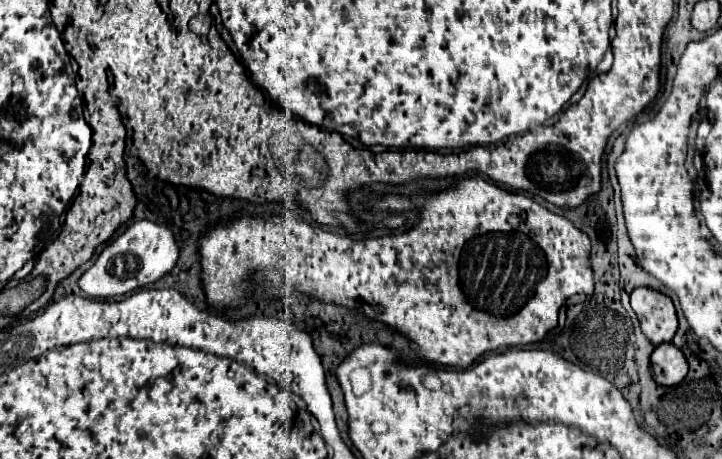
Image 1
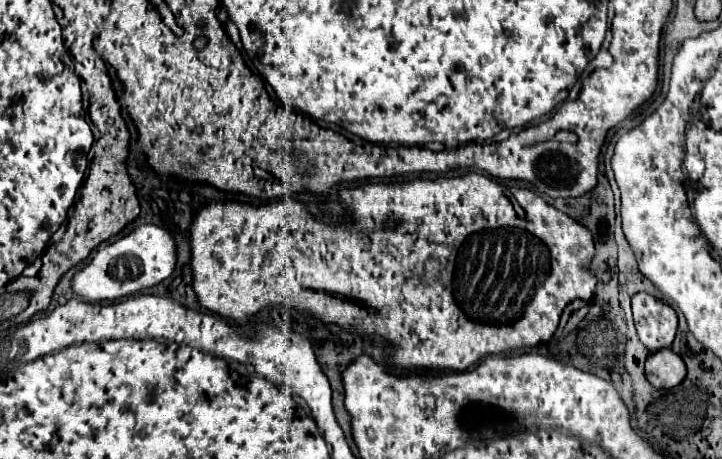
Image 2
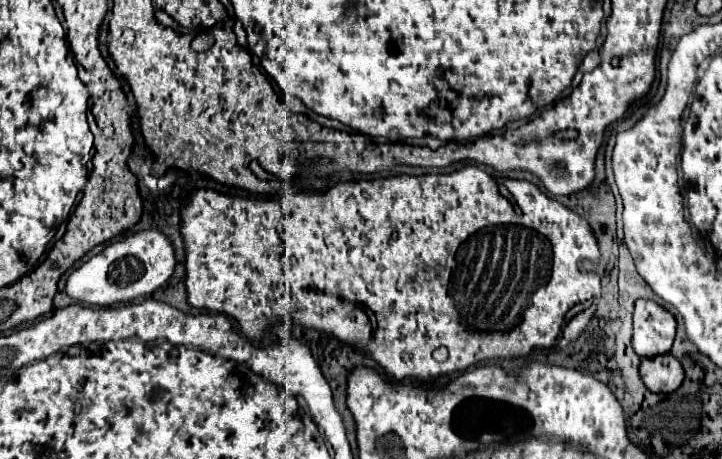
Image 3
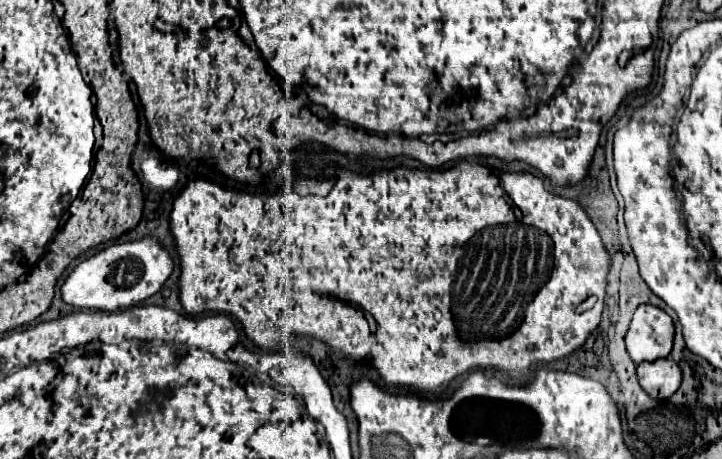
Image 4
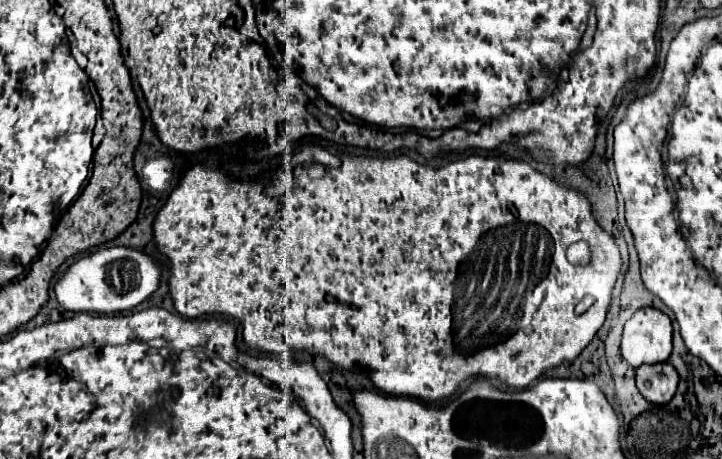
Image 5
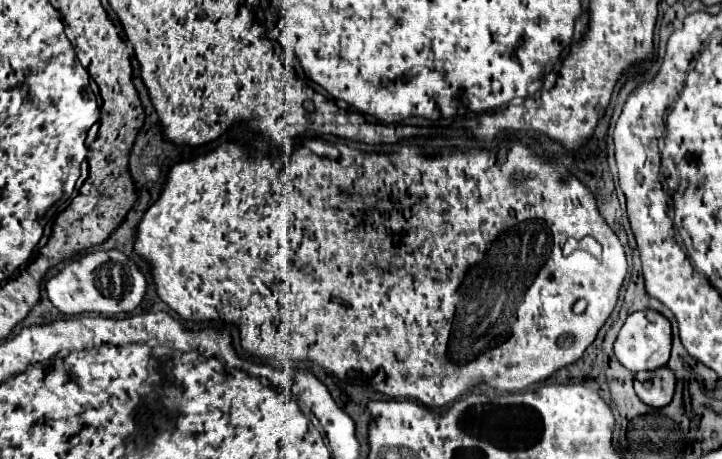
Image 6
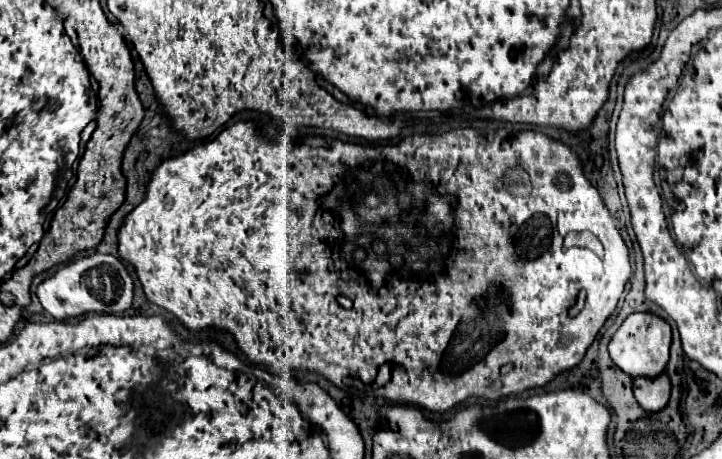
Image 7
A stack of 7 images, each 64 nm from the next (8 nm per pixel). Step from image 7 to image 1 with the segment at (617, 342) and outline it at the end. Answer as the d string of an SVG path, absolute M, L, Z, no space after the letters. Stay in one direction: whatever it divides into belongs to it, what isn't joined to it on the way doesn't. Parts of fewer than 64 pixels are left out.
M636 288L630 294L630 300L640 328L652 346L672 342L678 330L678 318L670 298L650 288Z

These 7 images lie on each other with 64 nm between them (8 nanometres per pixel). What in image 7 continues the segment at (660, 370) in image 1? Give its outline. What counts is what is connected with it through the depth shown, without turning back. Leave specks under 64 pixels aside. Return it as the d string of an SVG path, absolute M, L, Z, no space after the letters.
M666 374L658 378L634 378L634 398L646 412L660 412L670 398L670 380Z

